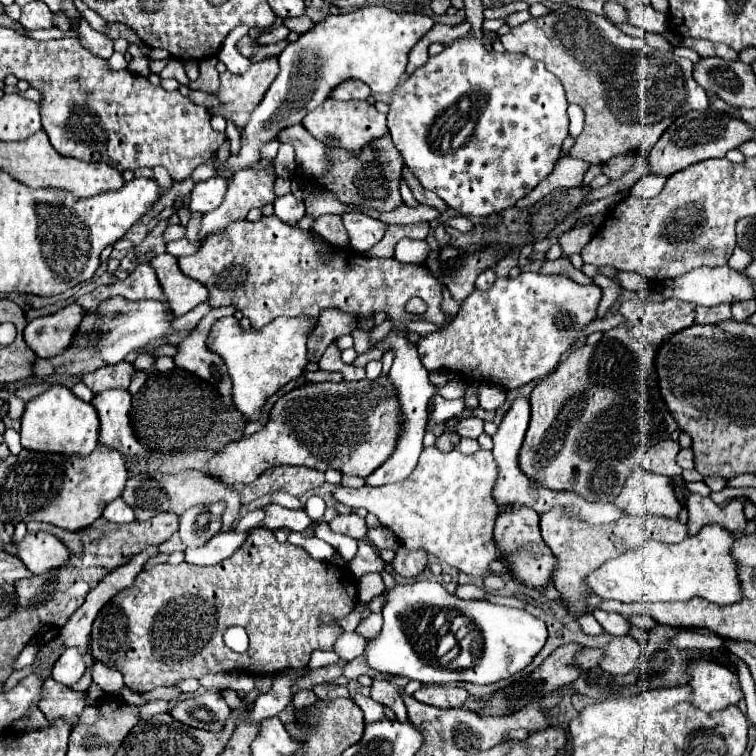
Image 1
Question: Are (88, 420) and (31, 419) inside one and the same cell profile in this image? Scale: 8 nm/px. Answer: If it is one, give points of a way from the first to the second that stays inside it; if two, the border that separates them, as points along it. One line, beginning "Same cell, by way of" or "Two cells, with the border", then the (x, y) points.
Same cell, by way of (79, 429)

